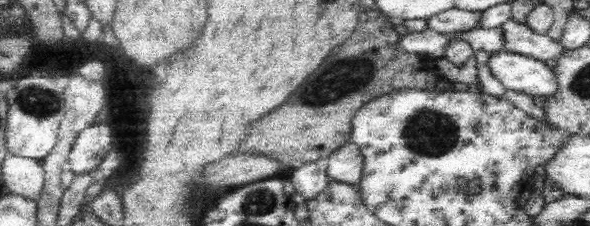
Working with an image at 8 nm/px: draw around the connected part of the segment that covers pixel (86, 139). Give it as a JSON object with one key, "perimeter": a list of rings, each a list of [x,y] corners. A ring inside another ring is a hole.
{"perimeter":[[[93,123],[87,129],[83,129],[77,135],[69,155],[69,169],[73,171],[73,175],[97,171],[97,167],[113,149],[111,137],[113,133],[105,123]]]}

